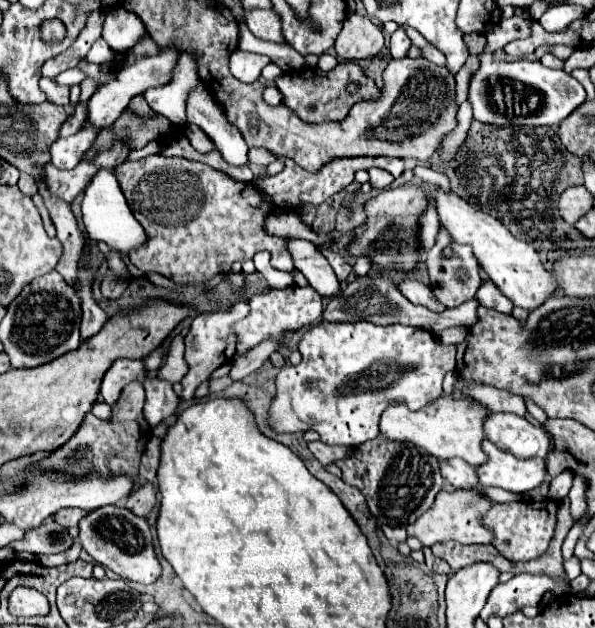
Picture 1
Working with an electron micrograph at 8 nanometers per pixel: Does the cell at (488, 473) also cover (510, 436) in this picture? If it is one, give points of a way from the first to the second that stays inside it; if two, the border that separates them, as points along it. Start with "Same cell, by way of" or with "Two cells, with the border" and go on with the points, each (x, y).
Two cells, with the border (487, 438), (496, 447), (512, 453), (512, 455), (520, 459), (546, 458)

